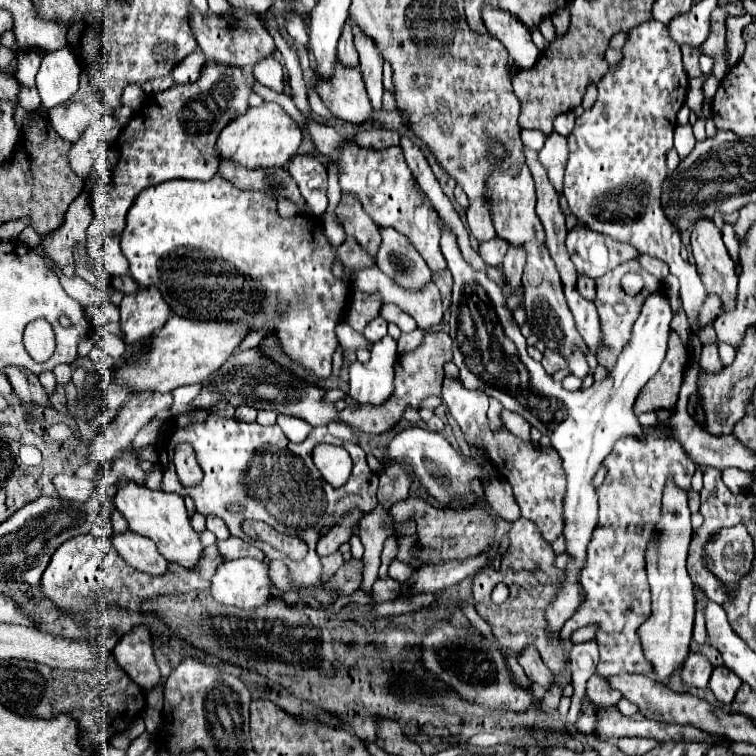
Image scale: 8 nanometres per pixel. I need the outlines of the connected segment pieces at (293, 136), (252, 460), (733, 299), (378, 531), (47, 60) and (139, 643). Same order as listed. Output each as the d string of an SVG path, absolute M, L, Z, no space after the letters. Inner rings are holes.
M265 102L257 108L249 108L245 114L235 118L225 130L219 134L215 150L219 152L221 160L229 160L237 166L247 170L255 168L271 168L271 166L285 166L303 140L303 134L297 122L275 102Z
M201 410L201 422L195 422L191 420L189 414L185 416L177 416L177 420L173 420L173 430L169 432L169 436L163 440L163 444L159 444L159 462L163 468L163 490L165 492L177 492L179 496L191 496L195 500L195 506L197 506L197 512L201 514L215 514L219 518L225 520L231 536L237 536L237 538L243 538L245 542L253 544L251 538L247 538L247 534L241 530L241 522L251 518L251 520L261 520L269 526L273 526L277 532L283 532L283 534L291 534L291 536L299 536L303 538L307 544L309 544L309 554L307 558L303 558L301 562L291 562L287 560L285 556L281 556L281 552L277 552L275 548L271 548L269 544L263 544L263 542L257 542L257 548L261 548L271 560L283 560L287 562L289 566L289 578L293 584L297 586L317 586L319 580L321 580L321 562L319 562L319 554L315 550L317 546L317 540L319 536L325 536L329 532L331 526L335 526L341 518L341 514L353 506L361 508L363 512L369 512L375 504L377 504L377 474L371 472L371 468L367 466L367 460L365 460L365 452L359 444L353 444L353 442L343 442L335 436L331 436L327 432L325 426L319 426L315 428L307 440L303 440L301 444L295 444L291 440L287 440L287 436L281 432L281 428L277 424L273 426L261 426L257 422L239 422L235 418L221 418L209 410ZM321 442L327 442L327 444L337 444L337 446L343 446L347 448L347 452L351 454L353 458L353 474L351 478L347 480L345 486L341 486L339 490L331 488L319 474L319 470L313 466L313 460L311 460L311 450L315 444L321 444ZM177 444L191 444L195 448L195 454L197 454L197 460L205 472L203 476L203 482L201 486L193 486L193 488L187 488L183 486L179 480L177 480L177 472L175 472L175 466L173 466L173 450ZM229 504L241 504L243 510L241 512L229 512L227 506Z
M697 220L697 226L693 228L693 234L691 234L691 248L693 248L697 272L705 284L705 290L709 294L719 296L723 312L733 310L737 304L737 274L735 274L735 262L731 260L721 240L721 230L717 230L711 220Z
M379 503L369 514L363 516L358 526L359 537L364 546L363 580L360 588L370 594L374 582L378 579L384 542L393 533L393 519Z
M67 46L43 56L37 74L37 92L41 94L41 104L45 108L59 106L67 102L79 90L81 66Z
M137 624L115 646L117 664L145 690L151 690L161 680L151 646L151 628L147 624Z

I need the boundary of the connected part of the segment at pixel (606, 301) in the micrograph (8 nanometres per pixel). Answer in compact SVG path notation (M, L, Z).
M621 266L601 278L595 280L597 284L597 296L595 296L595 306L597 306L597 312L599 312L599 320L601 320L601 332L603 338L601 338L601 350L597 352L597 362L601 366L605 366L607 370L613 370L623 346L627 344L627 340L631 338L631 328L633 328L633 322L637 320L637 314L641 312L641 306L643 306L643 300L645 300L645 292L641 290L639 294L631 296L627 292L623 292L621 288L621 276L625 274L625 270L621 270Z

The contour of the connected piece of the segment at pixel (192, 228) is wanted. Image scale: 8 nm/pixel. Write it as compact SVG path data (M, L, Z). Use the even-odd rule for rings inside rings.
M219 174L207 182L169 180L139 194L127 214L127 226L121 234L121 250L129 260L133 280L139 286L151 284L159 288L173 314L189 320L245 320L251 330L261 330L265 324L273 322L273 334L277 336L281 350L295 364L321 380L331 376L331 356L339 346L335 328L347 310L351 278L355 272L375 264L375 258L355 238L347 238L345 244L335 248L327 240L317 218L307 214L281 218L275 198L253 190L241 190ZM225 260L247 260L247 270L253 270L255 276L231 272L231 268L225 266ZM335 262L343 264L343 278L333 276L331 268Z

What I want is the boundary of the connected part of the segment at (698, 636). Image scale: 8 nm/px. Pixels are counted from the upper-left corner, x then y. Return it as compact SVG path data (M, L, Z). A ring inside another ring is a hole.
M703 596L697 598L697 618L695 618L695 628L693 628L693 640L697 644L707 642L707 630L705 630L705 616L703 616Z

